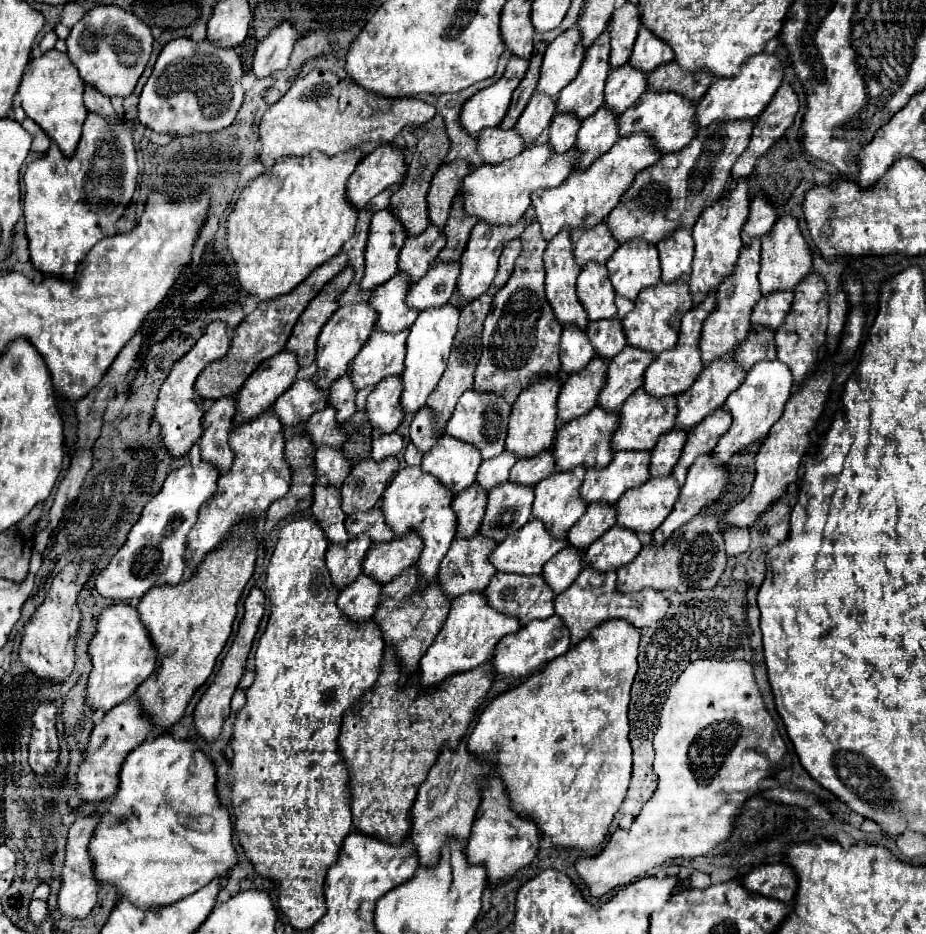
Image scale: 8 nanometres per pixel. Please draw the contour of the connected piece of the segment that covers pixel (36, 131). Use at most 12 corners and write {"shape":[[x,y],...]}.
{"shape":[[30,118],[22,128],[32,134],[32,152],[44,154],[50,140],[44,130]]}

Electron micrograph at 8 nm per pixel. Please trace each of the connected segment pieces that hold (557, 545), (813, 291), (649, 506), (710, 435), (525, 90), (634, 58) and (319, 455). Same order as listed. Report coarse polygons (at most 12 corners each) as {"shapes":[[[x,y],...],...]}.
{"shapes":[[[538,518],[500,542],[490,562],[500,572],[540,574],[566,548]],[[810,272],[776,330],[776,356],[796,384],[824,346],[826,282]],[[650,478],[616,502],[618,524],[652,534],[680,488]],[[724,408],[688,434],[672,476],[684,484],[690,464],[710,454],[728,432],[732,416]],[[546,42],[534,44],[524,80],[500,128],[514,128],[534,94]],[[642,26],[630,64],[652,72],[674,50]],[[330,446],[316,450],[316,474],[342,486],[352,462]]]}

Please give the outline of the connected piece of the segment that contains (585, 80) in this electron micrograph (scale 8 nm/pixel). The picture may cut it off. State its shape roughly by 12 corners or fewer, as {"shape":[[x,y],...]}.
{"shape":[[610,34],[586,50],[578,76],[562,88],[558,112],[580,120],[604,104]]}

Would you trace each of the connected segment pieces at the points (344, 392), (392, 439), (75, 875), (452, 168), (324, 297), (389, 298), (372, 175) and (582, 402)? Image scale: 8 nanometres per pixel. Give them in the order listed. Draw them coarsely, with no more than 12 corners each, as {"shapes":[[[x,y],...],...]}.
{"shapes":[[[348,374],[330,386],[338,422],[356,412],[356,388]],[[372,432],[372,458],[384,460],[404,448],[398,432]],[[98,814],[76,818],[68,832],[58,908],[88,916],[100,884],[88,842]],[[452,160],[428,192],[432,224],[444,226],[470,162]],[[344,268],[308,304],[286,350],[302,368],[316,360],[316,338],[338,310],[354,268]],[[404,272],[372,290],[376,330],[400,332],[418,314],[404,298],[412,280]],[[380,146],[366,154],[348,182],[362,210],[376,194],[402,184],[404,152]],[[606,358],[570,374],[558,396],[558,418],[568,422],[596,406]]]}

